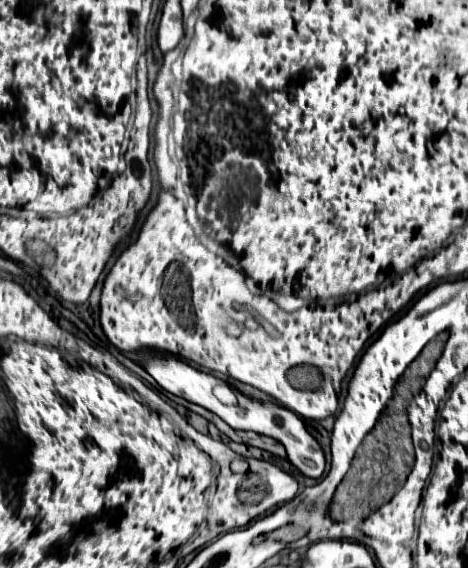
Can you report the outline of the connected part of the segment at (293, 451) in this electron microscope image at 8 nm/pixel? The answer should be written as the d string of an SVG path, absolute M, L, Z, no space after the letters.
M149 357L143 367L165 391L169 391L169 393L173 393L177 397L183 397L183 399L187 399L187 401L191 401L195 405L201 405L201 407L213 411L215 415L219 415L233 429L237 429L237 431L255 431L255 433L269 435L269 437L277 439L281 445L285 445L287 459L305 477L317 479L317 477L323 475L323 471L325 471L323 449L313 439L313 435L305 429L303 421L293 411L289 411L289 409L285 409L285 407L281 407L277 403L271 403L271 401L251 399L251 397L243 395L241 391L231 389L229 383L225 383L223 379L219 379L219 377L215 377L211 373L197 371L191 365L187 365L187 363L179 361L179 359L173 359L173 357L167 357L167 359Z

